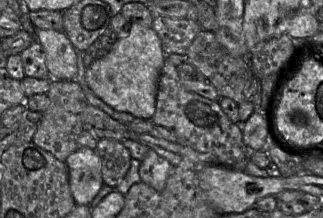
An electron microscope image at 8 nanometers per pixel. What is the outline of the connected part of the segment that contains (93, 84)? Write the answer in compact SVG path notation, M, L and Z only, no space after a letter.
M132 23L126 37L118 38L106 55L86 68L85 81L113 109L150 120L156 111L158 79L166 57L156 32L151 27Z

